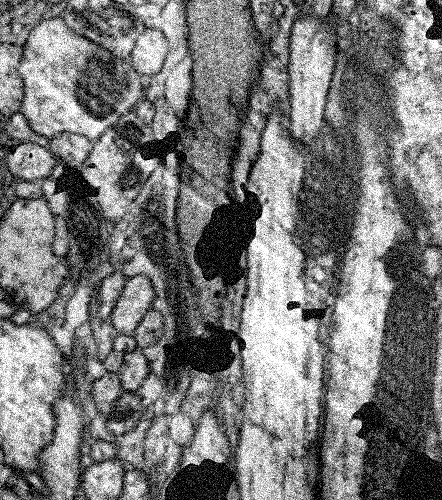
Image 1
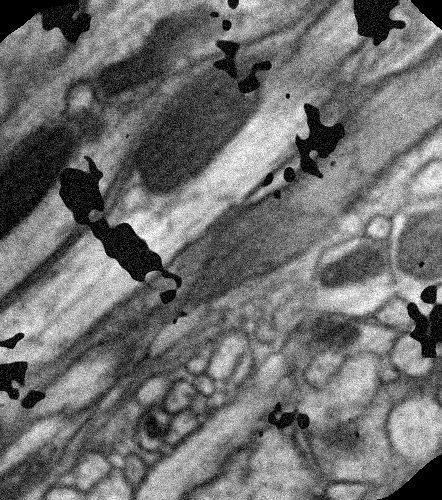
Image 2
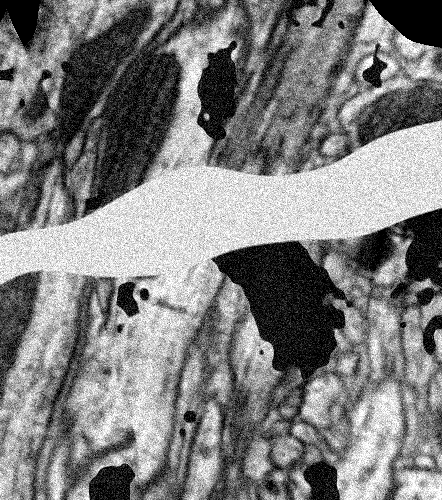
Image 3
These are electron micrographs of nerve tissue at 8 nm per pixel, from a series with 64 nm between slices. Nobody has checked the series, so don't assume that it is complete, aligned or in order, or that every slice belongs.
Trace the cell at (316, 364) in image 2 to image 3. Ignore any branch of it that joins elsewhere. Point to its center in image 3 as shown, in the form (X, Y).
(419, 363)

